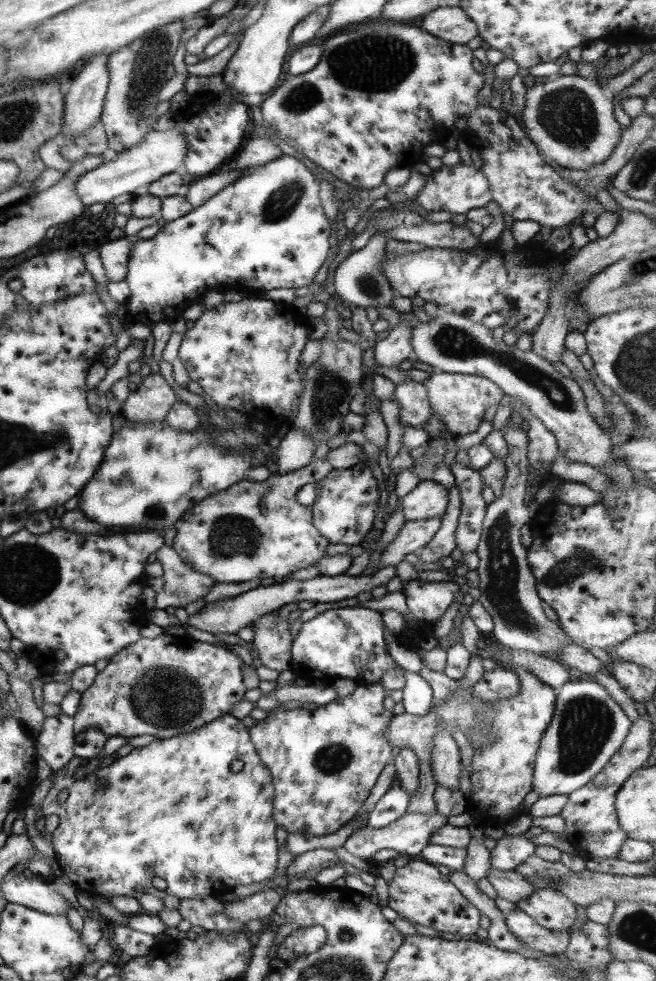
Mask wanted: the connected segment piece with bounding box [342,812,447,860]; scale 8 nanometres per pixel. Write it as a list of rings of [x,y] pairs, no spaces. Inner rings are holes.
[[[405,812],[395,822],[391,822],[383,828],[369,828],[366,825],[357,827],[347,836],[347,840],[342,844],[343,850],[353,854],[355,858],[369,860],[381,848],[391,848],[396,850],[400,855],[413,856],[419,854],[422,848],[428,844],[427,837],[430,832],[433,832],[435,827],[444,825],[447,817],[440,814],[421,814],[420,812]]]

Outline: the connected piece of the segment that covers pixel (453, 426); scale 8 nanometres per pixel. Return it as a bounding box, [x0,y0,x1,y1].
[421,372,505,436]

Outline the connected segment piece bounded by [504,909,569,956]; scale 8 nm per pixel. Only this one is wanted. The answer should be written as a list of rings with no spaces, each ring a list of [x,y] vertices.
[[[513,909],[504,916],[507,930],[523,942],[527,948],[547,954],[547,956],[561,956],[566,950],[569,933],[567,931],[547,931],[541,929],[522,910]]]

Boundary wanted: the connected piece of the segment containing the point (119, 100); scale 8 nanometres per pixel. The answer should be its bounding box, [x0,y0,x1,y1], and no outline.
[100,20,184,153]

